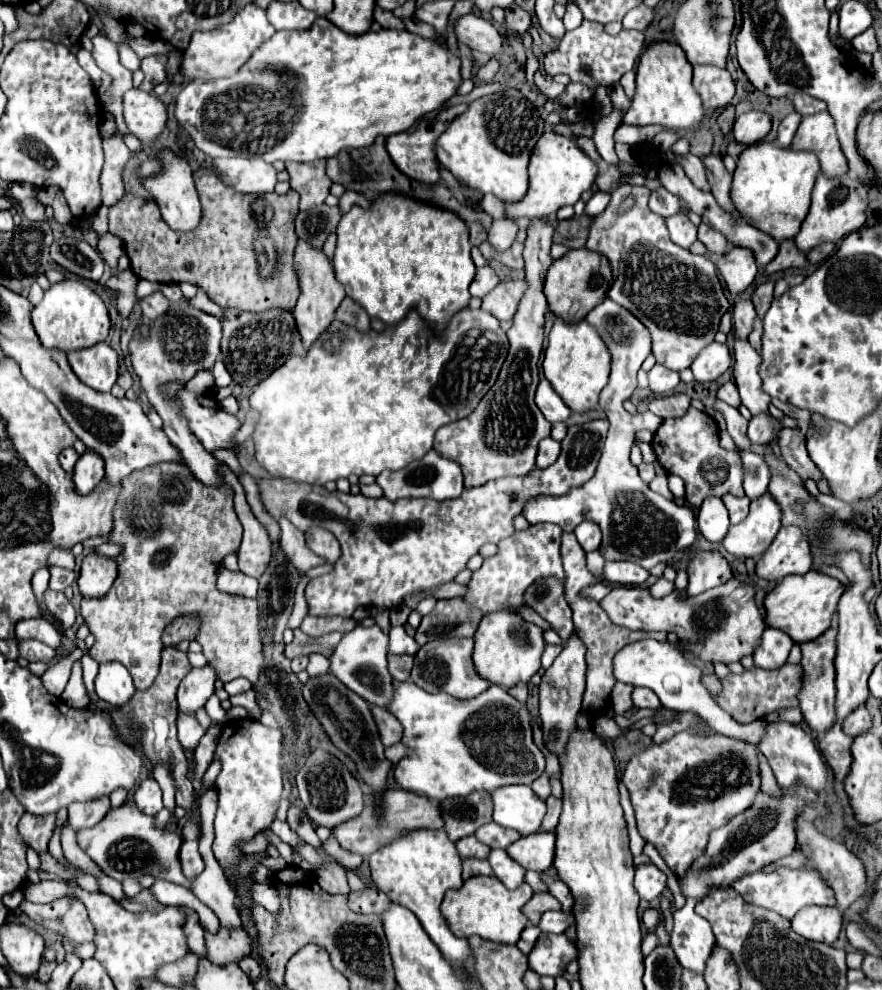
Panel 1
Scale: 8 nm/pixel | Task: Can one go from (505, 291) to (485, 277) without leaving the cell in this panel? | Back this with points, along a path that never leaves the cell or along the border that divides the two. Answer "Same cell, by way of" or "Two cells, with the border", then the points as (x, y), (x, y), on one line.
Two cells, with the border (482, 299), (484, 298), (484, 296), (486, 296), (486, 294), (488, 294), (488, 292), (491, 292), (493, 290), (493, 287), (496, 287), (503, 279)

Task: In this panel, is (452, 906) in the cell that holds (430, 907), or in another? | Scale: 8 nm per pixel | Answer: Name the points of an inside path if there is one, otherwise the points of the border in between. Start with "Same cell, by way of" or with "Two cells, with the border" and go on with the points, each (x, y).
Two cells, with the border (463, 881), (463, 886), (459, 890), (448, 890), (446, 892), (440, 910), (450, 930), (453, 930), (456, 936), (467, 939)

